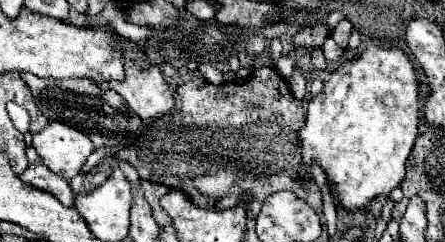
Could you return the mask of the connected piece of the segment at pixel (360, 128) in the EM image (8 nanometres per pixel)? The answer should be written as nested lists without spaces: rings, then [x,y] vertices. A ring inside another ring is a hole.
[[[368,45],[368,49],[356,59],[344,61],[336,71],[330,73],[324,89],[308,103],[306,125],[300,131],[304,159],[300,177],[312,177],[308,173],[308,165],[310,159],[316,159],[322,165],[326,177],[332,179],[336,195],[346,209],[364,209],[376,195],[390,195],[390,191],[396,189],[406,177],[406,161],[418,137],[418,89],[418,71],[408,55],[398,47],[382,49],[380,45]]]

